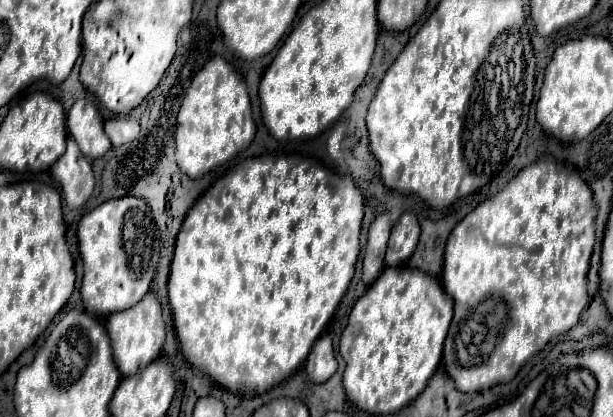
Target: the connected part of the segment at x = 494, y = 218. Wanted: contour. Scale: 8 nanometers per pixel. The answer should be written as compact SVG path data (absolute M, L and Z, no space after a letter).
M544 157L544 159L538 159L536 163L524 167L500 193L482 201L472 213L468 213L454 227L454 231L450 233L448 243L446 243L444 273L442 273L444 291L454 301L454 319L452 319L452 327L444 341L444 359L442 361L444 361L444 369L446 369L448 377L456 383L458 391L464 391L464 393L482 391L486 387L510 383L516 377L516 373L520 371L520 367L532 355L542 351L552 337L558 337L566 331L570 331L578 323L580 313L588 301L586 273L588 273L588 263L590 263L590 255L592 255L592 247L594 247L594 215L596 215L596 205L592 203L592 191L584 183L584 179L580 179L580 173L568 165L556 163L552 157Z

